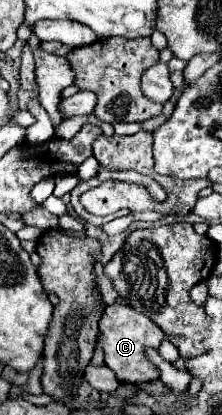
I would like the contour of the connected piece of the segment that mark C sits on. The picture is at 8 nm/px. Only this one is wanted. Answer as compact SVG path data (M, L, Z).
M122 304L106 306L104 316L100 318L100 324L98 324L98 336L100 336L98 342L104 350L104 364L114 370L120 382L142 384L142 382L156 380L160 376L158 368L146 358L146 348L158 348L164 338L164 332L144 314Z

